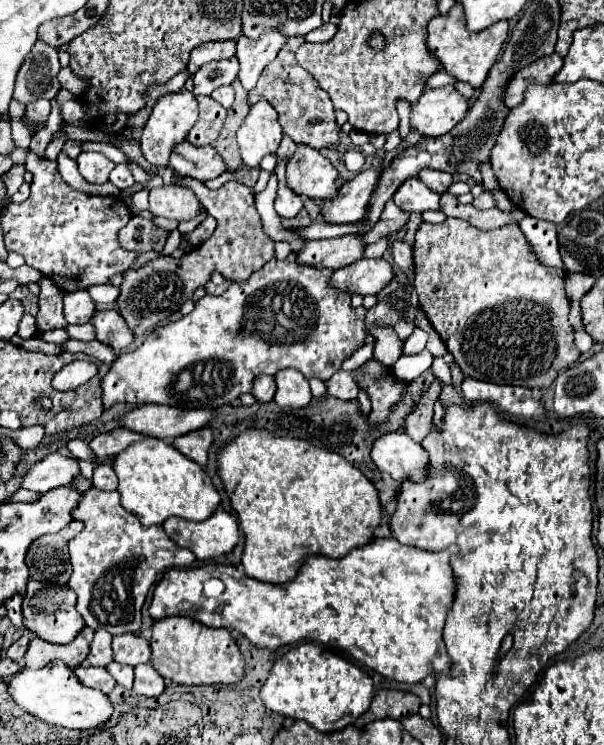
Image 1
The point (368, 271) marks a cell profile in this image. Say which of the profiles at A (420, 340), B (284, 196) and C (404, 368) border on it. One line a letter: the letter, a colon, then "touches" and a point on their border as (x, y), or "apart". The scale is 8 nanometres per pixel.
A: apart
B: apart
C: apart

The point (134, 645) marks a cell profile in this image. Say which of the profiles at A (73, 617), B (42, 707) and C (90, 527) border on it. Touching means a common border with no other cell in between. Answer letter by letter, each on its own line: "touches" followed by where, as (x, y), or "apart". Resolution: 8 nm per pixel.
A: apart
B: apart
C: touches (125, 633)

